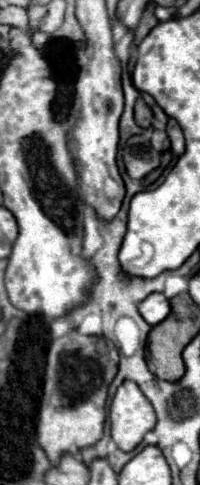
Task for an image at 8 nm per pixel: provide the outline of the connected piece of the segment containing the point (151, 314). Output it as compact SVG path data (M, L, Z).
M152 293L138 305L138 309L140 309L140 315L150 325L158 325L160 321L164 321L168 317L170 301L164 297L164 293Z

